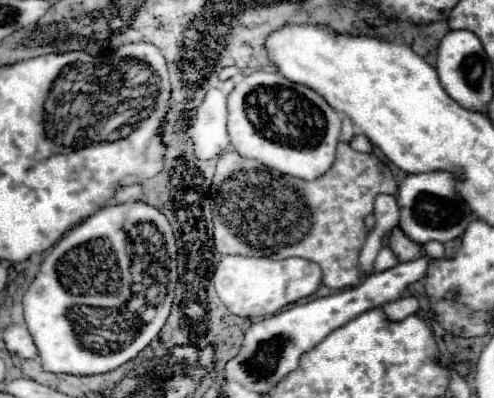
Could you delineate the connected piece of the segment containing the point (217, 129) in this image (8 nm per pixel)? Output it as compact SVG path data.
M211 90L201 106L201 136L189 136L195 144L197 158L215 158L219 148L225 142L229 146L227 130L225 130L225 94L219 90Z

